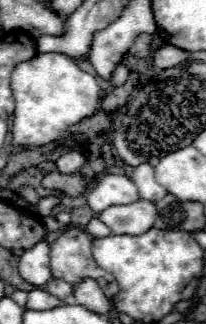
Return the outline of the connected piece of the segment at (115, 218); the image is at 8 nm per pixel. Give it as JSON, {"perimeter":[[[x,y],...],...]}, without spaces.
{"perimeter":[[[137,200],[125,206],[109,206],[99,214],[113,234],[143,234],[153,226],[155,216],[155,204],[147,200]]]}

